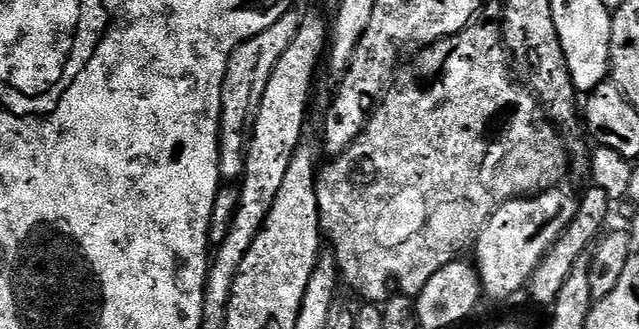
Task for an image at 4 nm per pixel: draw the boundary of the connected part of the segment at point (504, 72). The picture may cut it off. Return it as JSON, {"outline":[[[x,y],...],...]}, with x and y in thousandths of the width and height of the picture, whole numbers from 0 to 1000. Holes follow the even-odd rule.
{"outline":[[[736,103],[706,109],[701,122],[687,122],[684,134],[671,137],[665,161],[667,185],[654,207],[654,231],[660,243],[642,243],[629,271],[624,264],[612,277],[581,356],[573,398],[560,426],[541,456],[540,468],[516,492],[523,498],[502,514],[495,556],[498,635],[504,653],[504,702],[513,720],[515,739],[516,729],[523,739],[523,778],[529,787],[526,815],[538,863],[543,863],[551,884],[562,888],[573,918],[592,918],[585,912],[604,918],[610,912],[613,894],[653,903],[667,884],[667,863],[690,815],[712,799],[721,781],[717,778],[721,766],[729,766],[734,754],[737,763],[746,745],[750,717],[779,632],[812,602],[828,602],[872,574],[878,562],[873,556],[884,541],[886,520],[892,511],[892,462],[879,429],[884,422],[856,365],[854,337],[845,325],[834,280],[801,228],[793,161],[784,143],[779,146],[773,146],[770,112],[761,109],[756,122],[742,125]],[[673,228],[679,228],[679,243],[667,243]]]}

